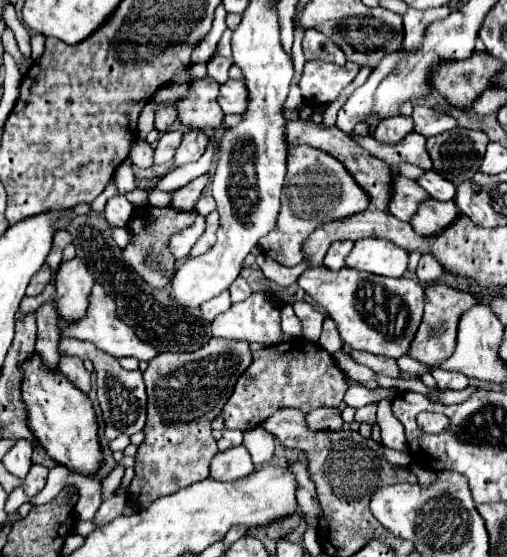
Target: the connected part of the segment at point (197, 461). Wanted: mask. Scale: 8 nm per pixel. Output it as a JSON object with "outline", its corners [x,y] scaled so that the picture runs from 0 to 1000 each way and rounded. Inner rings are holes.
{"outline":[[[416,607],[381,636],[310,636],[282,668],[290,693],[286,790],[266,819],[266,858],[250,901],[286,916],[325,887],[341,887],[412,855],[412,829],[428,815],[428,790],[416,783],[416,758],[440,736],[467,679],[495,650],[491,614]]]}

